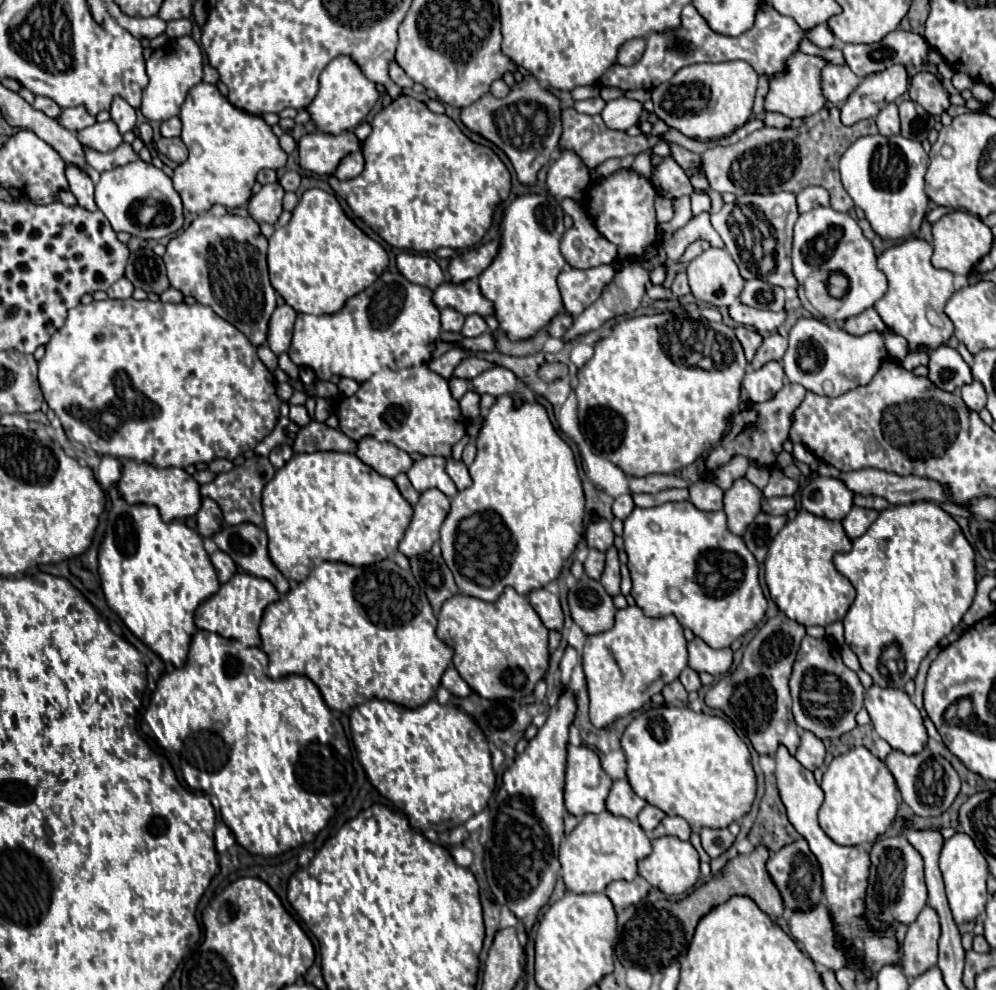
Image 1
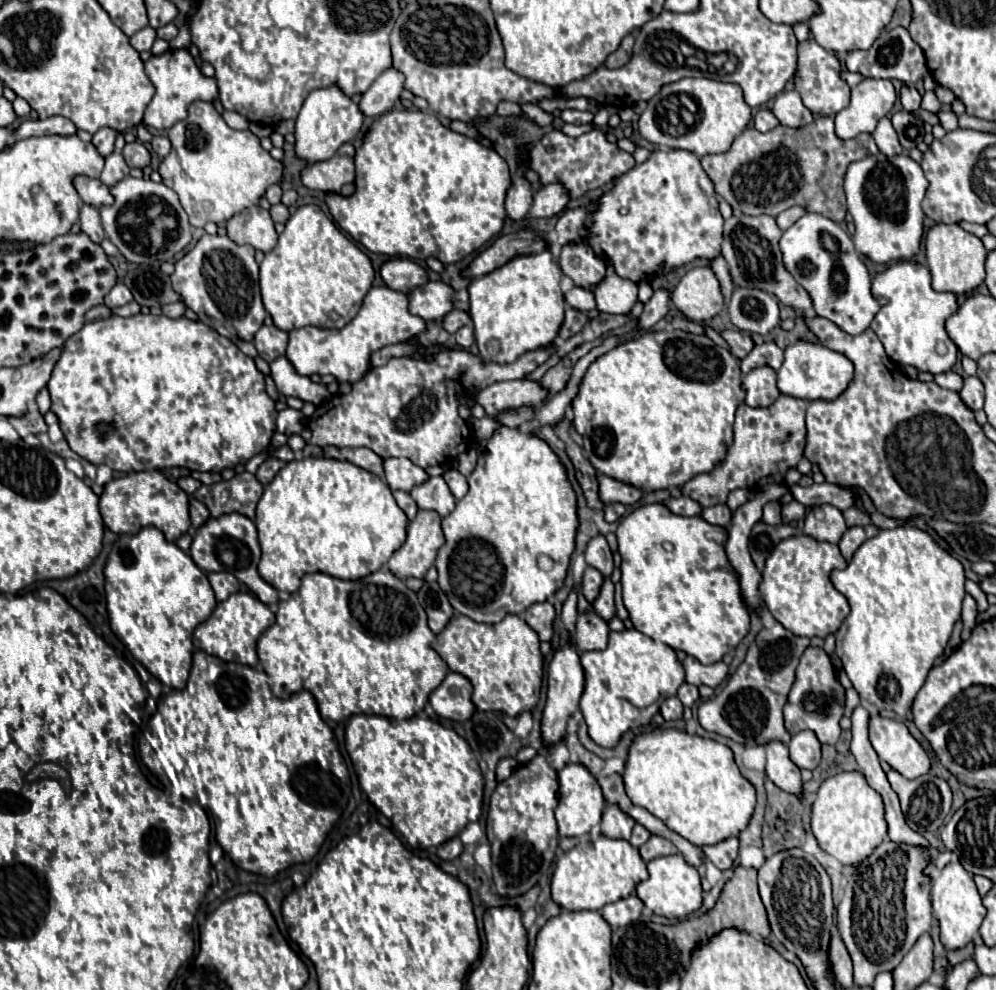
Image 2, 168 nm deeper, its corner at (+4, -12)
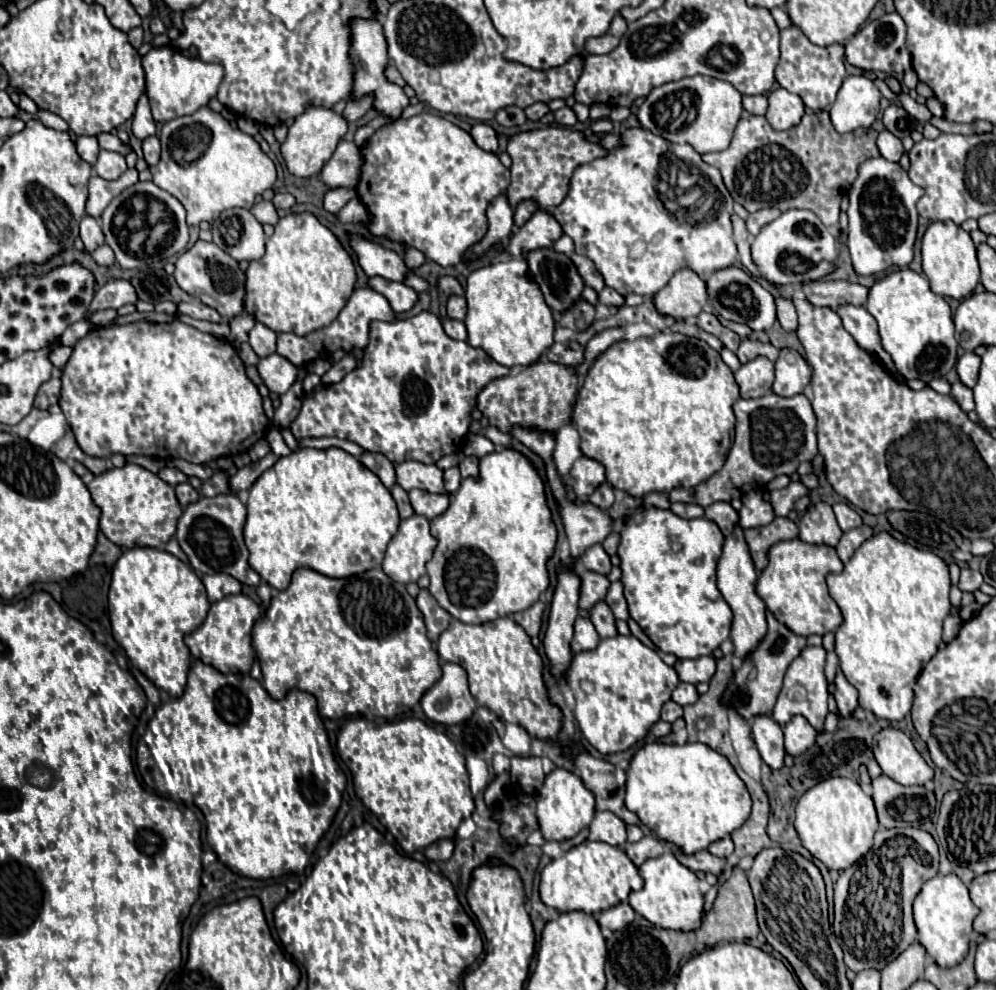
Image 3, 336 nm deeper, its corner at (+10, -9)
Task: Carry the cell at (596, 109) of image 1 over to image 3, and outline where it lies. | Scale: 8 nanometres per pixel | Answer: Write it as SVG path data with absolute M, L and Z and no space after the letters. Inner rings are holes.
M562 107L562 109L554 111L554 119L556 119L556 123L566 125L566 127L574 127L574 125L578 123L576 113L574 113L570 107Z

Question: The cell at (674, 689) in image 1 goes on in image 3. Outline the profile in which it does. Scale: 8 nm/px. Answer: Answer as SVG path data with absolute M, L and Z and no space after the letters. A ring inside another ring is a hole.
M666 701L662 705L662 719L668 723L674 723L678 717L682 717L682 707L674 701Z

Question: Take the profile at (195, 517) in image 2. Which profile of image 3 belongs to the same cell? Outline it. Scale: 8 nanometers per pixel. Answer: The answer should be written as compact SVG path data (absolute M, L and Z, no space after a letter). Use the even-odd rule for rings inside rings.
M190 483L178 485L178 487L176 487L176 497L178 497L178 501L180 501L182 507L188 507L188 505L192 505L192 503L196 503L196 501L200 499L198 491L196 491Z

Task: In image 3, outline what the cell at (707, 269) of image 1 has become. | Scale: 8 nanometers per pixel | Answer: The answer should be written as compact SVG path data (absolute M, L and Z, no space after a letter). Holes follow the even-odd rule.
M680 269L674 273L668 285L662 287L654 297L656 309L662 315L670 315L674 319L698 317L706 303L706 283L692 269Z

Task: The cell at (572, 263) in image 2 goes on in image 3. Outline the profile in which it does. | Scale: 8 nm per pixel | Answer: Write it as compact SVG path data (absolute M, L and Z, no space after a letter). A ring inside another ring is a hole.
M572 253L570 259L572 259L572 263L576 265L580 277L584 279L584 283L586 283L588 287L592 287L594 291L602 291L602 289L604 289L602 275L598 273L598 269L594 267L594 263L592 263L588 257L582 257L582 255L578 255L578 253Z

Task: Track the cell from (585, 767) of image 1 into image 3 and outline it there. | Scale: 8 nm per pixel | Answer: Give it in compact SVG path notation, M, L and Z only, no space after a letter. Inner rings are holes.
M554 769L550 775L546 775L544 785L538 795L536 805L536 817L540 823L540 831L544 839L550 841L564 841L578 835L584 827L590 825L594 817L594 795L586 789L582 779L566 769Z

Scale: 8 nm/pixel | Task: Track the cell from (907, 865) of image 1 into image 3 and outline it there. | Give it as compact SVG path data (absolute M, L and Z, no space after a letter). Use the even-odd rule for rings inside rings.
M880 827L876 831L870 853L842 871L834 885L834 935L844 951L844 963L848 969L852 969L854 973L860 973L864 969L880 971L890 961L894 961L912 941L916 941L918 931L912 919L912 901L920 893L924 881L934 875L938 875L938 845L930 833L914 827Z

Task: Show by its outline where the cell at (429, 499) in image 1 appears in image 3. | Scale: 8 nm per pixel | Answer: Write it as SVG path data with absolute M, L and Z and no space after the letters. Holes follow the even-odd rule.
M412 515L400 521L396 537L388 543L382 563L384 573L398 583L418 581L426 573L426 563L432 559L438 539L430 533L430 521L422 515Z

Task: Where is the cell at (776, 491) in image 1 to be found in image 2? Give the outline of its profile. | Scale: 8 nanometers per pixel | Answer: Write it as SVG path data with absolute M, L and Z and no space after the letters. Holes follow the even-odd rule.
M768 502L764 506L764 512L762 512L762 518L760 518L764 524L770 524L770 526L776 526L776 524L782 524L782 516L780 516L780 504L778 502Z

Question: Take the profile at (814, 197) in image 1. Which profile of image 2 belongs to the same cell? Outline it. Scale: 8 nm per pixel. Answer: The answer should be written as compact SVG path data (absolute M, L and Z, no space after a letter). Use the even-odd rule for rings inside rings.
M792 206L792 208L788 208L788 210L784 210L776 216L776 224L778 224L780 230L786 230L788 226L792 226L804 214L806 214L806 210L802 206Z

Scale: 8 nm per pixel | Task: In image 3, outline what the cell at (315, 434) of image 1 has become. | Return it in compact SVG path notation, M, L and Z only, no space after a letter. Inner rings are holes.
M364 451L364 453L358 457L358 461L360 461L364 467L368 467L372 473L376 473L376 475L380 477L380 481L382 481L388 489L392 489L392 487L396 485L396 481L394 481L394 465L392 465L386 457L382 457L382 453Z

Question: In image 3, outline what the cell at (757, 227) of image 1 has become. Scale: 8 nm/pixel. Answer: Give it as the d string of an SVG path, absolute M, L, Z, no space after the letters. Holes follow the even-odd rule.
M814 281L804 283L802 293L814 307L830 307L836 309L842 301L850 301L852 305L866 303L866 289L848 281Z

